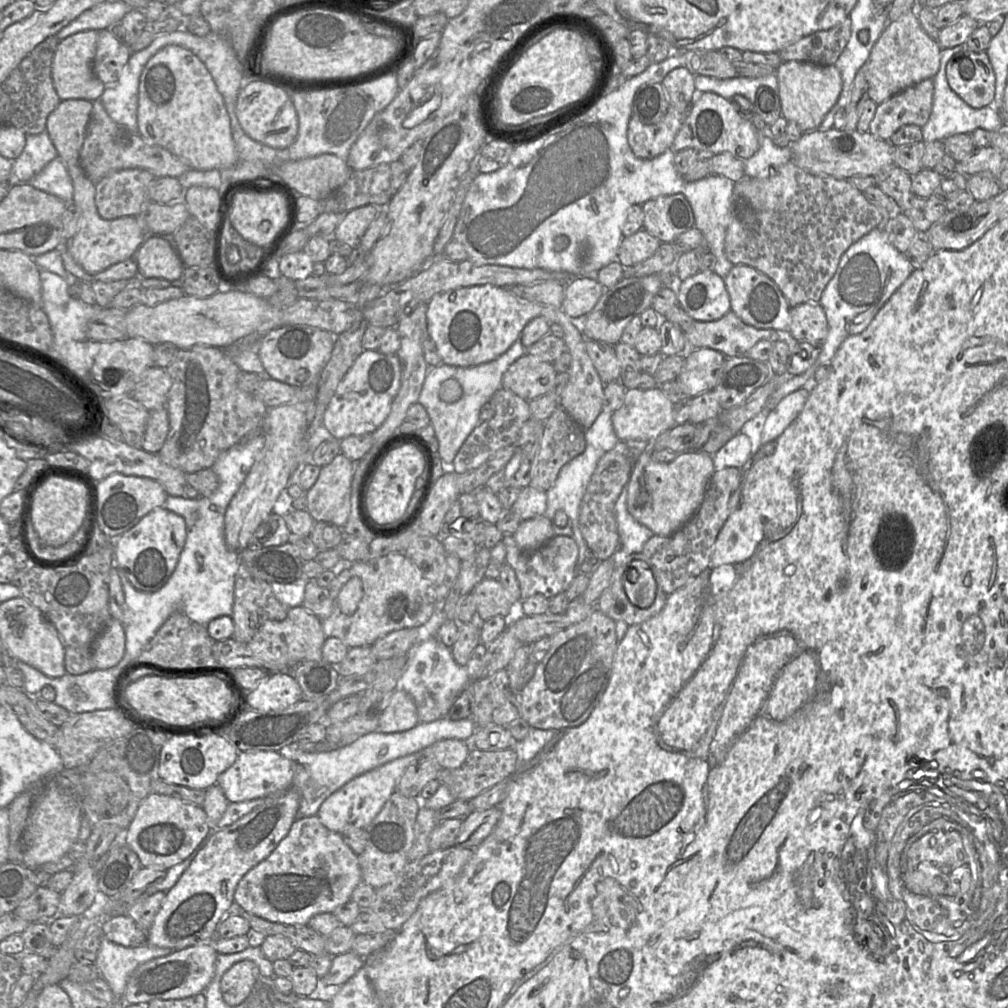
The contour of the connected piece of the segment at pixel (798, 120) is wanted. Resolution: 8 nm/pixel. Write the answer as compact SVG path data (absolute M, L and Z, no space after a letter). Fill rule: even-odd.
M783 61L776 68L775 75L779 86L782 117L788 122L796 123L803 133L818 129L837 103L843 88L841 74L835 65Z

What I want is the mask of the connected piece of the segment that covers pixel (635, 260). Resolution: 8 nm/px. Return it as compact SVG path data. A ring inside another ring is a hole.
M644 229L623 237L620 242L616 260L623 267L638 264L651 257L661 242Z

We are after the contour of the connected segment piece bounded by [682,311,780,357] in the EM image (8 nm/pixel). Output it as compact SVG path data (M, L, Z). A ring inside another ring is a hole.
M732 311L715 321L695 320L692 325L682 330L690 349L710 348L726 357L744 356L761 340L780 339L778 331L748 325Z

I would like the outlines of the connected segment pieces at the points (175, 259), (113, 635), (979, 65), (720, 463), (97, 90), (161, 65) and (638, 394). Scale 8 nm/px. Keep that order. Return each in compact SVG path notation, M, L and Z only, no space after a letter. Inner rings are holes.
M148 234L144 242L136 251L133 259L137 265L137 272L146 278L157 278L173 281L183 273L184 264L177 248L174 249L170 242L157 234Z
M111 617L109 623L92 643L95 669L104 670L116 666L124 656L125 642L123 624Z
M985 51L955 54L947 63L946 75L951 89L971 107L993 103L995 74Z
M737 433L733 436L722 448L712 455L715 470L722 470L729 467L743 467L751 459L751 455L758 451L742 433Z
M82 31L59 41L52 62L52 80L60 100L84 99L95 101L100 99L106 85L93 72L93 60L96 53L98 31Z
M168 45L162 48L145 65L139 81L137 126L138 134L148 144L167 149L190 169L223 170L238 163L230 117L223 97L204 63L190 50L181 46Z
M660 387L649 390L626 390L622 406L612 412L612 425L619 441L641 440L653 442L659 435L675 426L674 404Z

